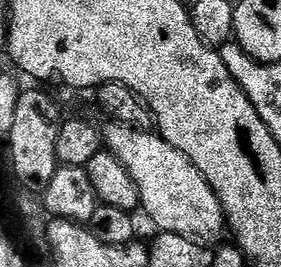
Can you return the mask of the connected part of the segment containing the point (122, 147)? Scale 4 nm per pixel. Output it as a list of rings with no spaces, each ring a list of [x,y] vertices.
[[[105,123],[102,128],[102,144],[107,151],[113,152],[130,170],[130,176],[138,185],[140,208],[152,219],[152,224],[160,232],[169,232],[195,238],[197,241],[212,240],[226,232],[224,211],[218,202],[218,194],[202,178],[198,166],[174,150],[155,131],[145,130],[130,124]]]

